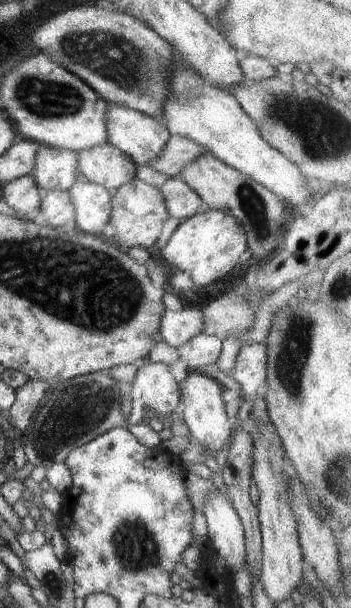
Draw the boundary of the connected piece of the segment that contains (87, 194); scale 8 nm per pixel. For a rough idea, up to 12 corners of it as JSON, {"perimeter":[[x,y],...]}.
{"perimeter":[[80,173],[67,192],[76,231],[104,238],[110,192]]}

